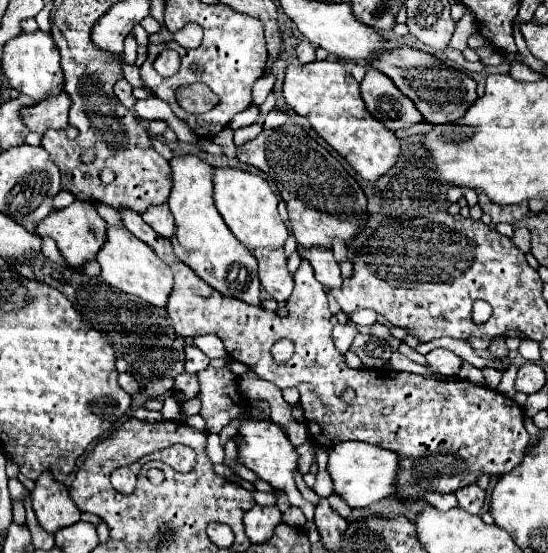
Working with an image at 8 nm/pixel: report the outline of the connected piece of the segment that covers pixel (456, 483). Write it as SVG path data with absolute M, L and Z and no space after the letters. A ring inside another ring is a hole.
M119 209L119 215L123 225L137 239L145 241L175 273L175 285L167 299L167 313L175 333L181 337L217 335L225 343L231 359L251 365L261 379L279 387L295 387L301 393L309 435L319 445L333 447L341 441L365 441L399 453L401 491L397 497L403 501L413 501L427 491L453 493L477 483L481 475L501 477L523 461L527 447L531 447L531 435L523 425L523 409L511 397L463 379L435 383L427 381L423 375L393 369L347 369L343 355L331 341L333 327L329 323L331 311L327 295L307 259L301 259L295 273L289 317L279 317L275 311L225 297L209 287L173 255L171 241L159 237L143 223L137 211ZM283 337L293 341L295 355L287 363L275 363L271 347ZM345 387L353 387L357 393L351 405L341 401Z

